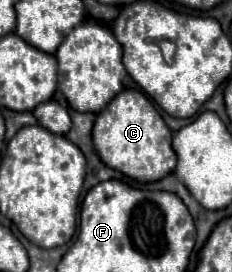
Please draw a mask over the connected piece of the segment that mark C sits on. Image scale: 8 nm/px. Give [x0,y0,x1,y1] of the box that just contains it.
[92,90,176,184]

